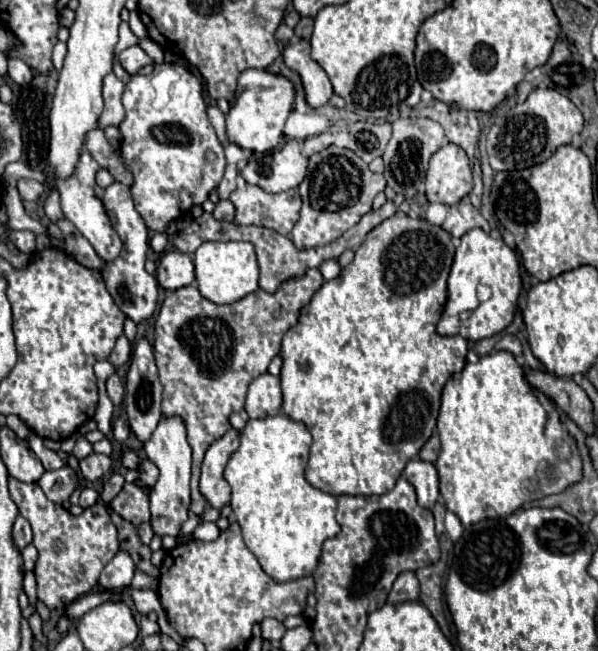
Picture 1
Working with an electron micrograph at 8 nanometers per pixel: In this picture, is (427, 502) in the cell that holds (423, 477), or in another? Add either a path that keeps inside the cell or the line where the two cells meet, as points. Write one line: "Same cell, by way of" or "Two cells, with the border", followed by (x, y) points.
Same cell, by way of (425, 501)

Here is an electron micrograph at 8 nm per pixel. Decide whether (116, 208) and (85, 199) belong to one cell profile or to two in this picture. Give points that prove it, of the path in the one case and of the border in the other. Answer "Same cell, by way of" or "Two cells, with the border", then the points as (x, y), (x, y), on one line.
Two cells, with the border (102, 200), (113, 227), (117, 230), (121, 241), (124, 242), (120, 255), (116, 256), (116, 259), (106, 262)

